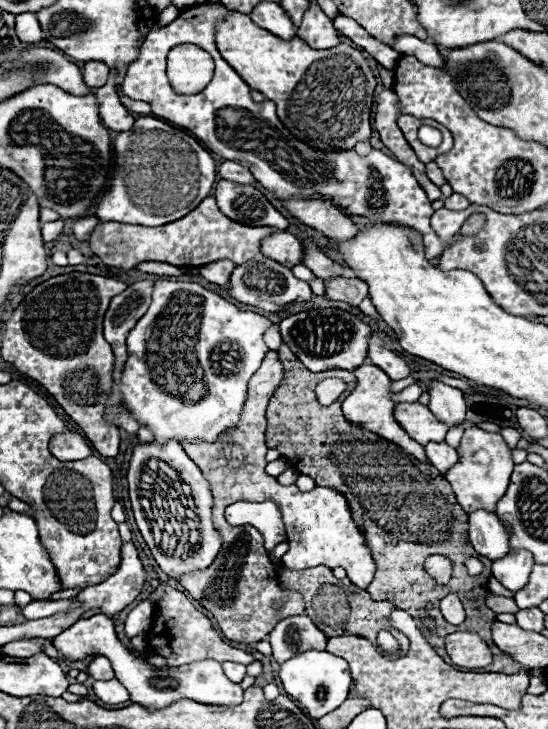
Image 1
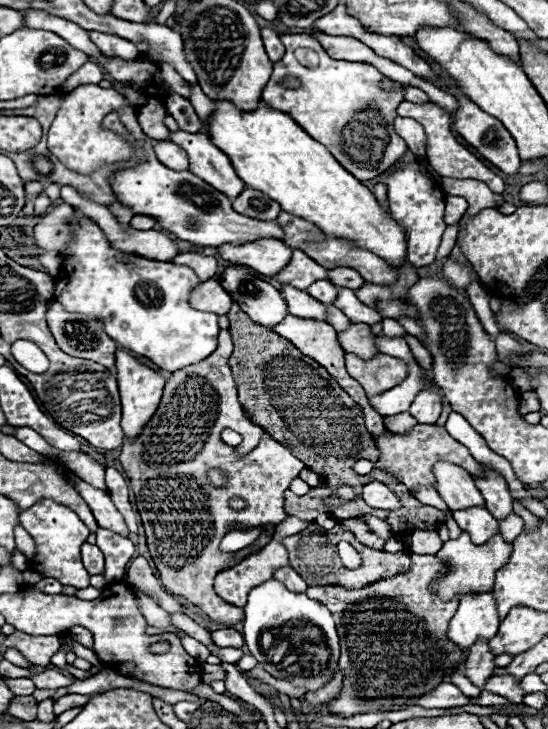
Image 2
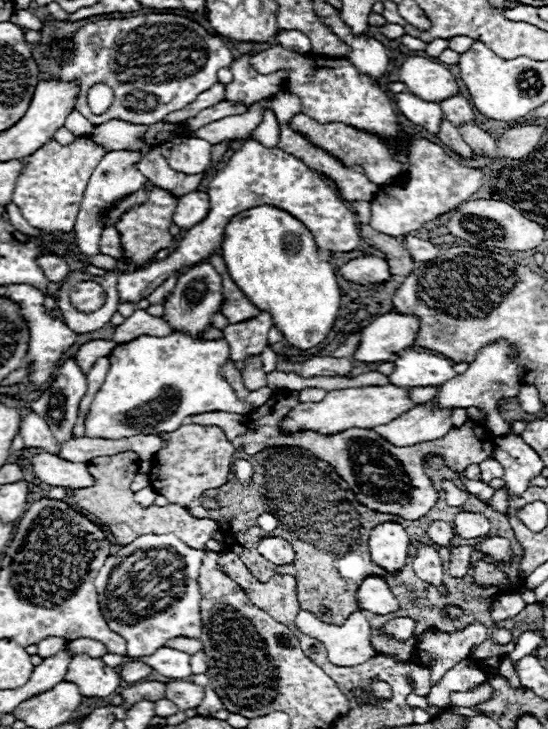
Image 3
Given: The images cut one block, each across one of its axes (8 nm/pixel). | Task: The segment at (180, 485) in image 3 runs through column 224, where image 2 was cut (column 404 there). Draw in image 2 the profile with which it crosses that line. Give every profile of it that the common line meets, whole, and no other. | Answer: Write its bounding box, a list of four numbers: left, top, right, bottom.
[376,424,482,492]

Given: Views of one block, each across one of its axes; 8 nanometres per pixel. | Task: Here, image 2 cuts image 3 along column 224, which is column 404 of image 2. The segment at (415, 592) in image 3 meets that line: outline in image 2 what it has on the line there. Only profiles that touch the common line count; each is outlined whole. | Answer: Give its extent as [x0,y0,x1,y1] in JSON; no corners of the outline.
[228,304,446,540]

